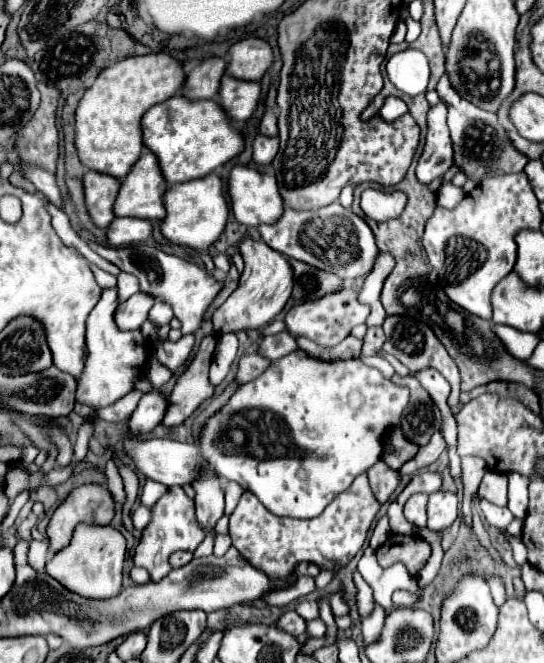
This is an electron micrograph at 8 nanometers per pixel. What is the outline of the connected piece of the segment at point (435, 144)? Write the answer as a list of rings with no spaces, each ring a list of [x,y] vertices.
[[[443,101],[431,107],[427,113],[425,147],[417,161],[417,179],[423,185],[441,177],[453,165],[453,141],[449,137],[445,115],[447,107]]]

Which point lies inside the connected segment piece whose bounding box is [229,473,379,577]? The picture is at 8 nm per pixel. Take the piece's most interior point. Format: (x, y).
(275, 544)

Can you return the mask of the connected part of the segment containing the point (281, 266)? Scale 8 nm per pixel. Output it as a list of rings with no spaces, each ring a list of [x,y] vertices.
[[[245,239],[239,245],[239,253],[245,261],[245,271],[239,279],[239,289],[235,289],[213,313],[213,329],[217,333],[265,327],[277,313],[283,311],[293,291],[293,267],[287,257],[273,251],[267,243],[253,239]]]

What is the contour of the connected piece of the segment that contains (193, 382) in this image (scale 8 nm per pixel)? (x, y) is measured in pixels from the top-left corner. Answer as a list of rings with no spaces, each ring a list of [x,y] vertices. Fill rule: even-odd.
[[[215,335],[203,337],[191,365],[179,375],[175,389],[169,395],[169,407],[163,425],[181,425],[205,399],[213,397],[215,385],[209,381],[209,365],[215,353]]]

